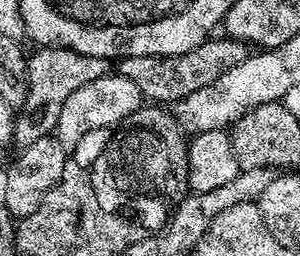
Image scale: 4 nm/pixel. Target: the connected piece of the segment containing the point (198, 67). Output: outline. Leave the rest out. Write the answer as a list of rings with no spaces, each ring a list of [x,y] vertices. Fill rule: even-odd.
[[[210,38],[178,56],[122,56],[116,61],[115,72],[116,75],[135,82],[146,101],[185,100],[187,94],[195,94],[195,90],[211,86],[227,70],[231,70],[231,66],[239,66],[246,60],[246,45],[242,41],[224,39]]]

